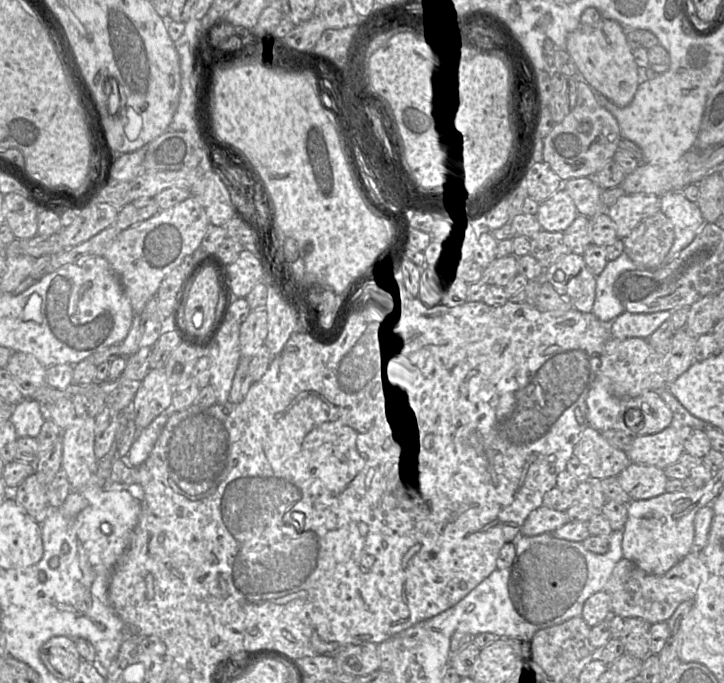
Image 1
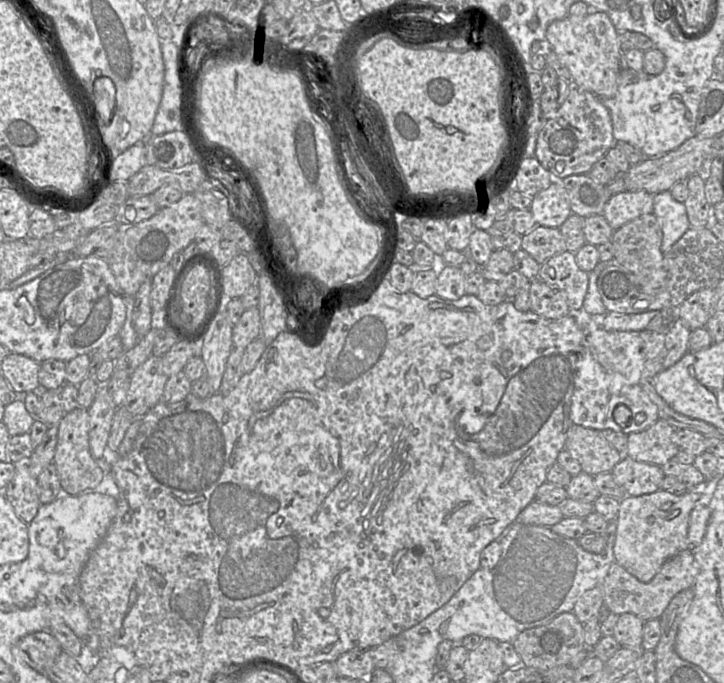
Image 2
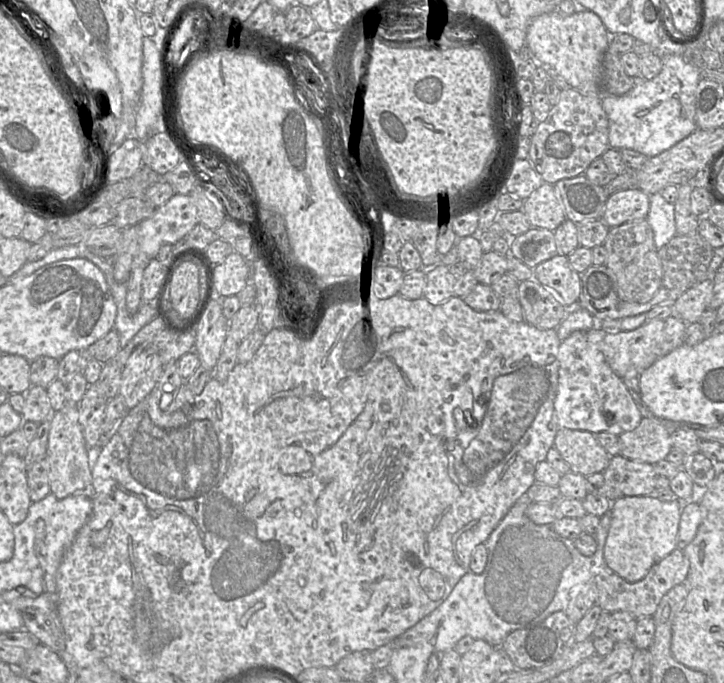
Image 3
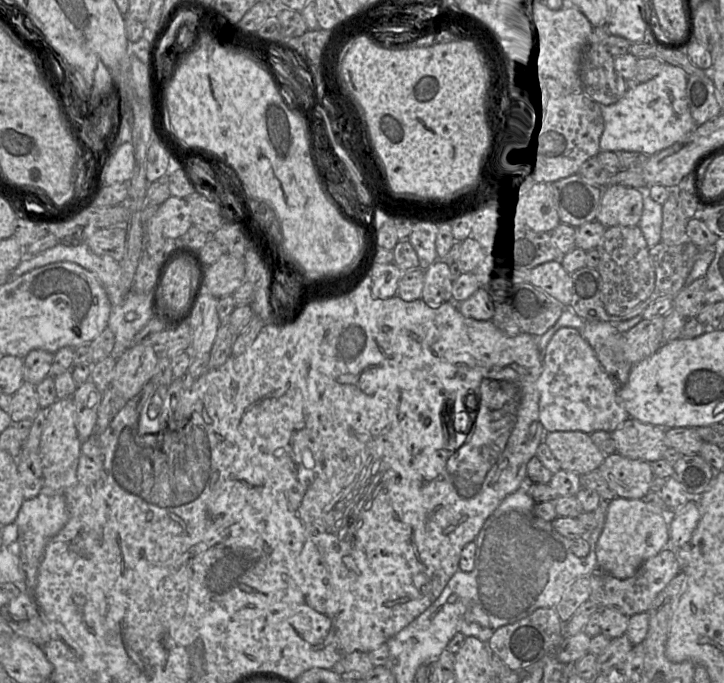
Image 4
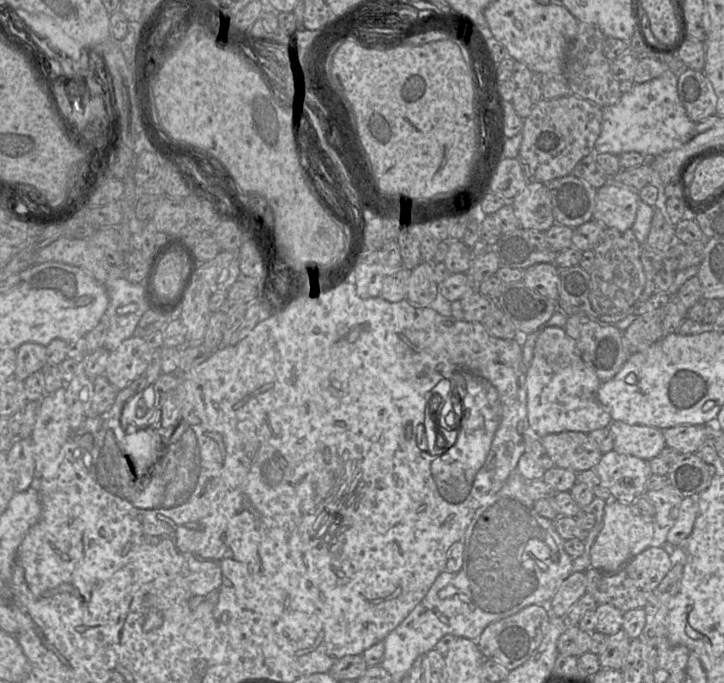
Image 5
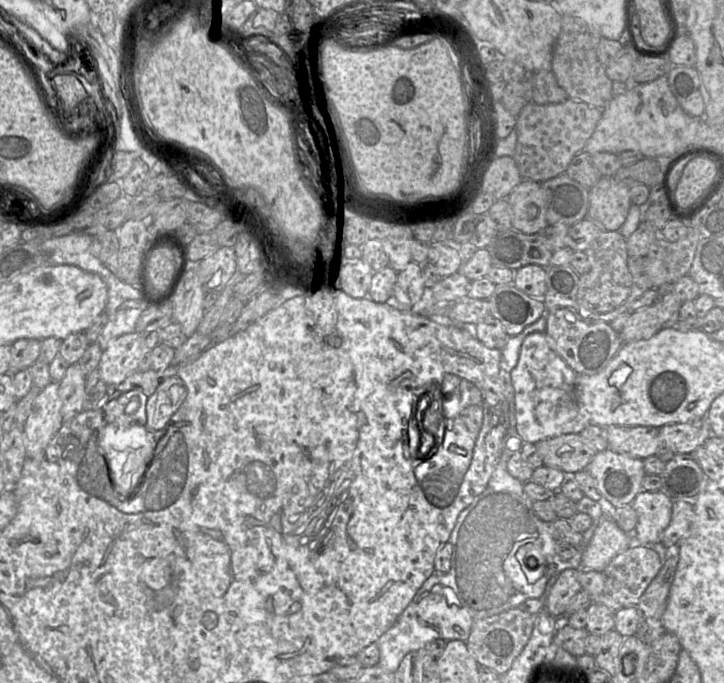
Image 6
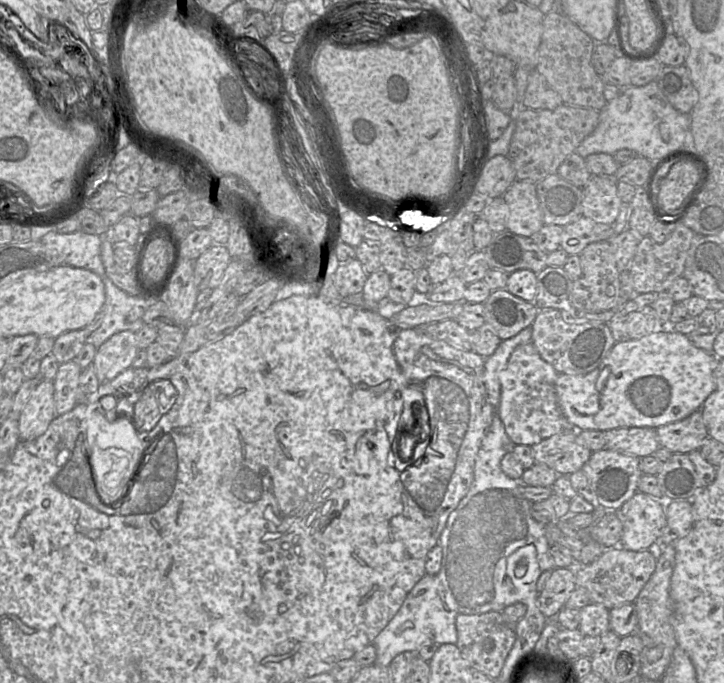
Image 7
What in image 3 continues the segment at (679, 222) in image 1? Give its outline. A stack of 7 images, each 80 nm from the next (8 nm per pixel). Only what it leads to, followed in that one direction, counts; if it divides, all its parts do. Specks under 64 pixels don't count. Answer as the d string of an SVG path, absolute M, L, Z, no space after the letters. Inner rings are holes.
M660 193L649 195L650 208L646 217L654 233L657 249L676 236L675 207L667 202Z

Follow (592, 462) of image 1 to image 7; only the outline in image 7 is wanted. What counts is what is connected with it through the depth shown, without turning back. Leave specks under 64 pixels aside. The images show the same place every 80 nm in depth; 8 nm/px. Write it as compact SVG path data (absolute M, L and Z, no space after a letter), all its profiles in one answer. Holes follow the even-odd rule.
M576 431L555 434L533 445L536 464L544 464L563 476L580 471L592 452L578 443Z

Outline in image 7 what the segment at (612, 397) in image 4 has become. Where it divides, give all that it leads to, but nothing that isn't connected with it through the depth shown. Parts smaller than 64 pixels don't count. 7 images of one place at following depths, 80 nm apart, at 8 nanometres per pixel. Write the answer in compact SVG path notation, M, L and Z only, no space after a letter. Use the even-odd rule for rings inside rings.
M532 342L519 345L500 373L501 394L496 416L514 445L533 446L555 434L575 431L562 413L555 382L559 373L542 359Z

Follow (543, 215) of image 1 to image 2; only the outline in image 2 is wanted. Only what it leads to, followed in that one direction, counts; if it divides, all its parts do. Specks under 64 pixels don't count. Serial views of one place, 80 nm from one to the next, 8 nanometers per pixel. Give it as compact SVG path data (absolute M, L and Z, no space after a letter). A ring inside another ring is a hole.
M554 181L547 189L533 197L530 212L537 226L559 229L572 214L569 199L561 181Z

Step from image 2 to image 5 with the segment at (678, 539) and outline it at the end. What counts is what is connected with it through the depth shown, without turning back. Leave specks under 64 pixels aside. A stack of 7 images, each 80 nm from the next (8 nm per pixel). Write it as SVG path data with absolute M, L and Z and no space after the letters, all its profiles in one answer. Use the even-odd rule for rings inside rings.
M612 500L604 510L603 526L590 549L590 568L614 573L631 558L653 546L661 537L661 532L653 521L634 514L630 504Z

